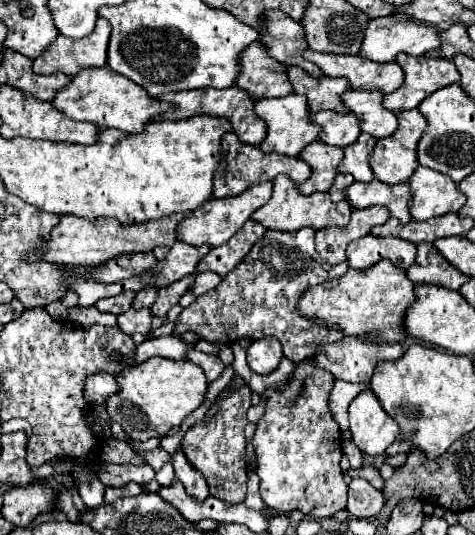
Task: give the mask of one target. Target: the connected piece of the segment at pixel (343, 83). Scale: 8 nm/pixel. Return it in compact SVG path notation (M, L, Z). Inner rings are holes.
M288 67L286 69L288 79L292 83L294 93L302 93L308 99L308 111L318 113L318 111L336 111L336 113L346 113L348 109L344 103L340 103L340 95L350 89L346 79L332 79L332 77L310 77L300 71L300 67Z

